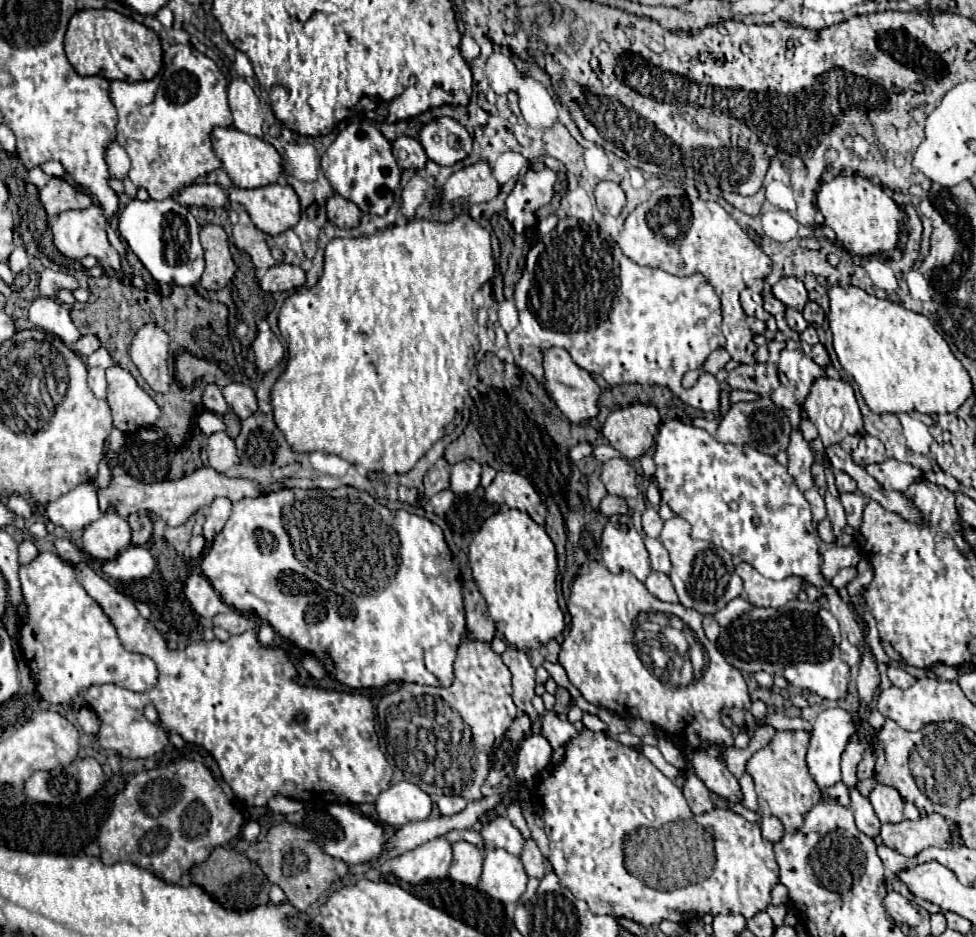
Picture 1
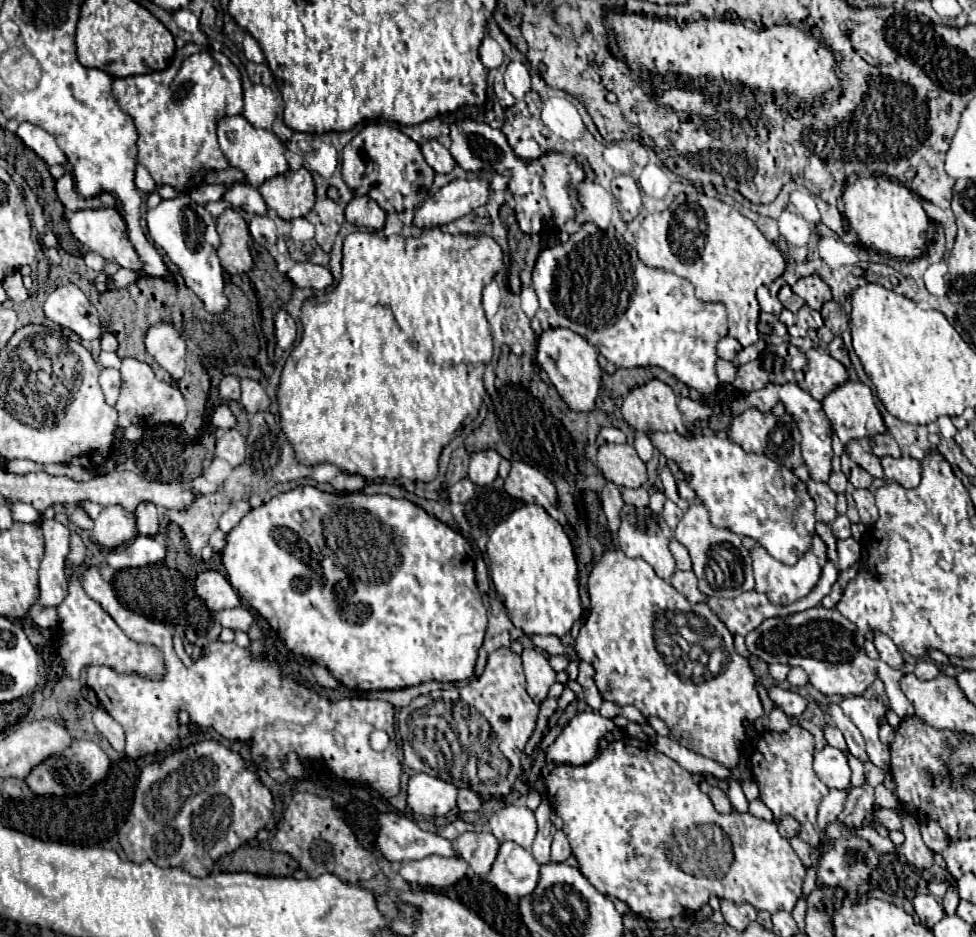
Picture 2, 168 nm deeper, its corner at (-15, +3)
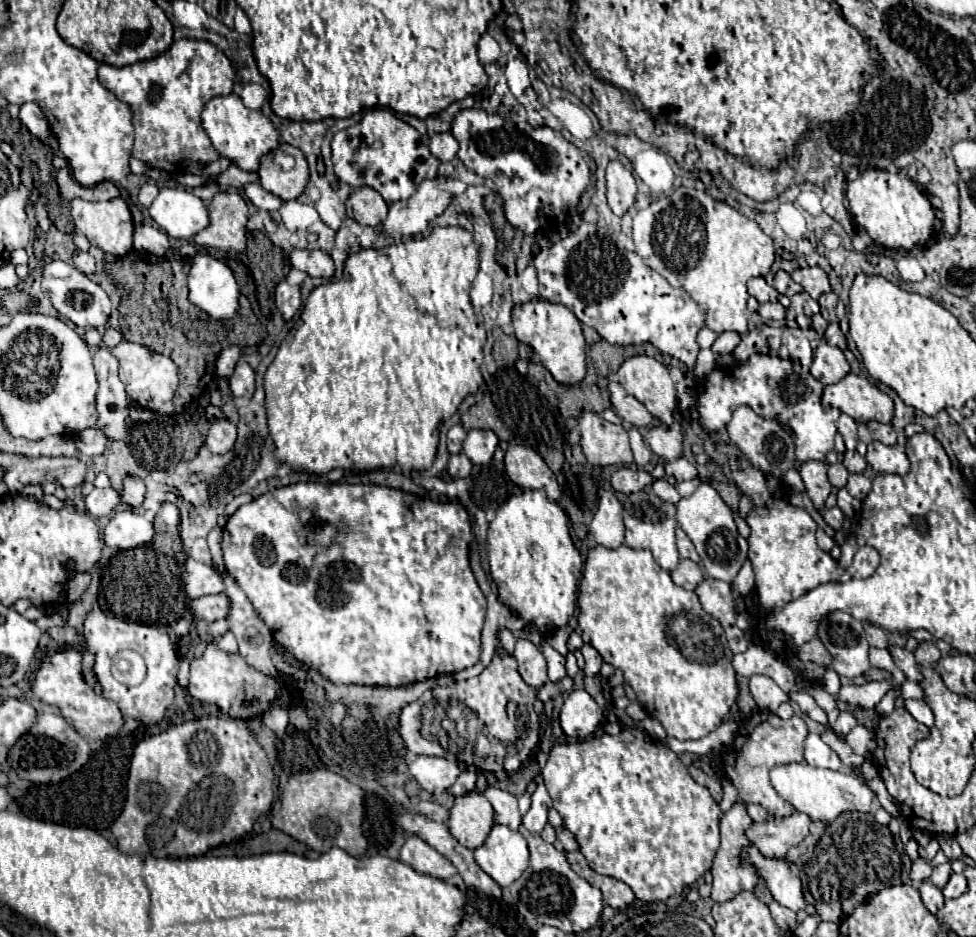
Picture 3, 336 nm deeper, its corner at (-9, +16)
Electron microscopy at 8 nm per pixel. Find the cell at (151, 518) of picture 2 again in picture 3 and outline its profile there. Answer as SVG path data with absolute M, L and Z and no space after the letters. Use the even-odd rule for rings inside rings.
M128 476L124 480L124 492L122 492L122 502L124 504L128 504L132 508L138 508L144 502L144 494L146 494L146 488L144 488L144 482L140 478Z

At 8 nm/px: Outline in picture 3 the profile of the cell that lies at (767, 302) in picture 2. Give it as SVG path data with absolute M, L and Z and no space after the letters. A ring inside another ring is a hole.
M763 277L748 280L748 294L754 296L759 303L777 302L779 296L778 291L768 285Z

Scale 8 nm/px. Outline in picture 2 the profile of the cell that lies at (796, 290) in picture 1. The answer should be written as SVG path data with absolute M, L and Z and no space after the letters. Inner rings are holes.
M810 275L810 277L798 279L796 285L792 287L792 291L796 295L800 295L816 311L820 311L826 301L832 301L830 287L818 275Z

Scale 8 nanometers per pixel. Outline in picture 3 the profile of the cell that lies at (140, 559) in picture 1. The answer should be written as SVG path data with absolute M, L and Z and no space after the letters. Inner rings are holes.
M118 510L104 528L102 540L108 548L128 550L148 544L154 538L152 522L132 510Z

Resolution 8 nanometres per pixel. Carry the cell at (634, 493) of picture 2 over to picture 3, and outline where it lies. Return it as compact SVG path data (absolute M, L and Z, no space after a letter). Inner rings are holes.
M622 466L620 470L616 470L612 474L612 488L624 494L632 494L632 492L640 492L644 490L652 480L650 474L642 468L630 468L630 466Z

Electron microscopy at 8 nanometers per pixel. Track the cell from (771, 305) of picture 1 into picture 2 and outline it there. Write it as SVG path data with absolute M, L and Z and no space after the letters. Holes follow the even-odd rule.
M784 285L784 287L780 289L778 299L780 299L780 303L782 303L786 309L790 309L794 314L798 313L798 310L806 303L802 297L798 297L798 295L790 289L790 285Z

